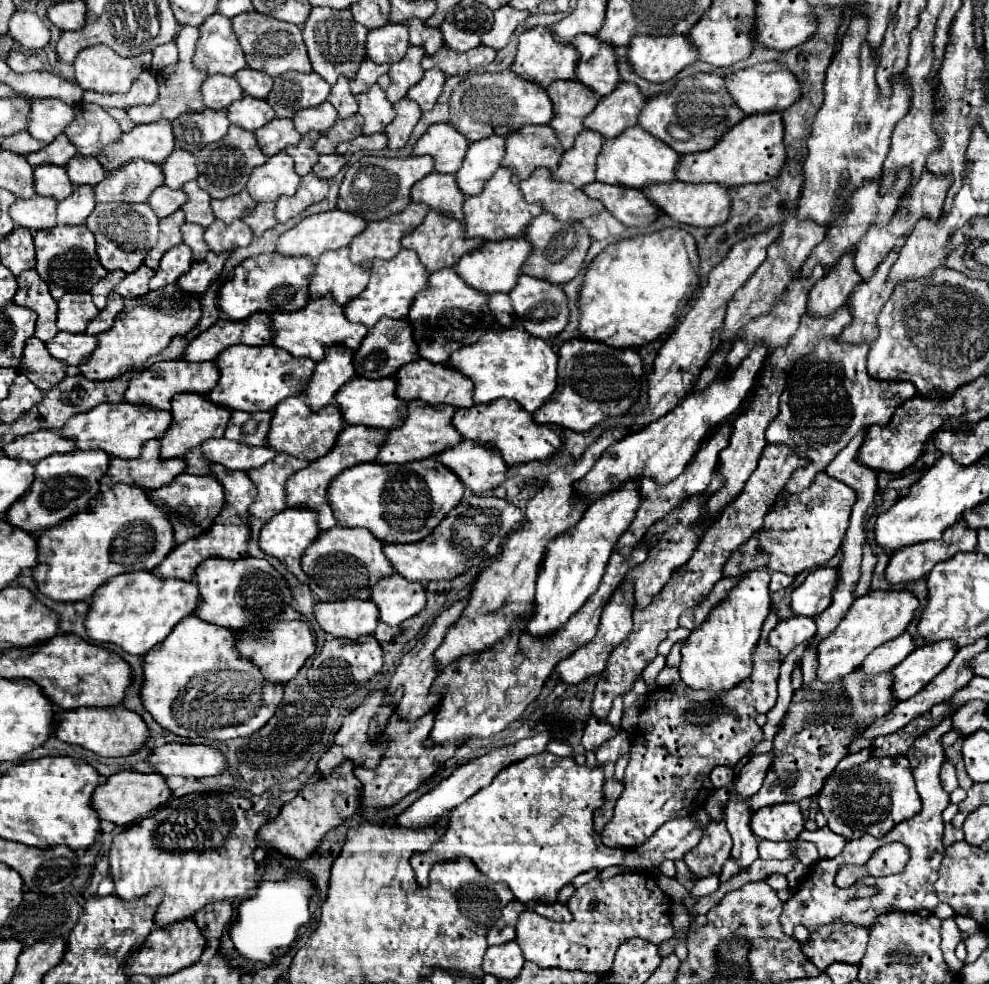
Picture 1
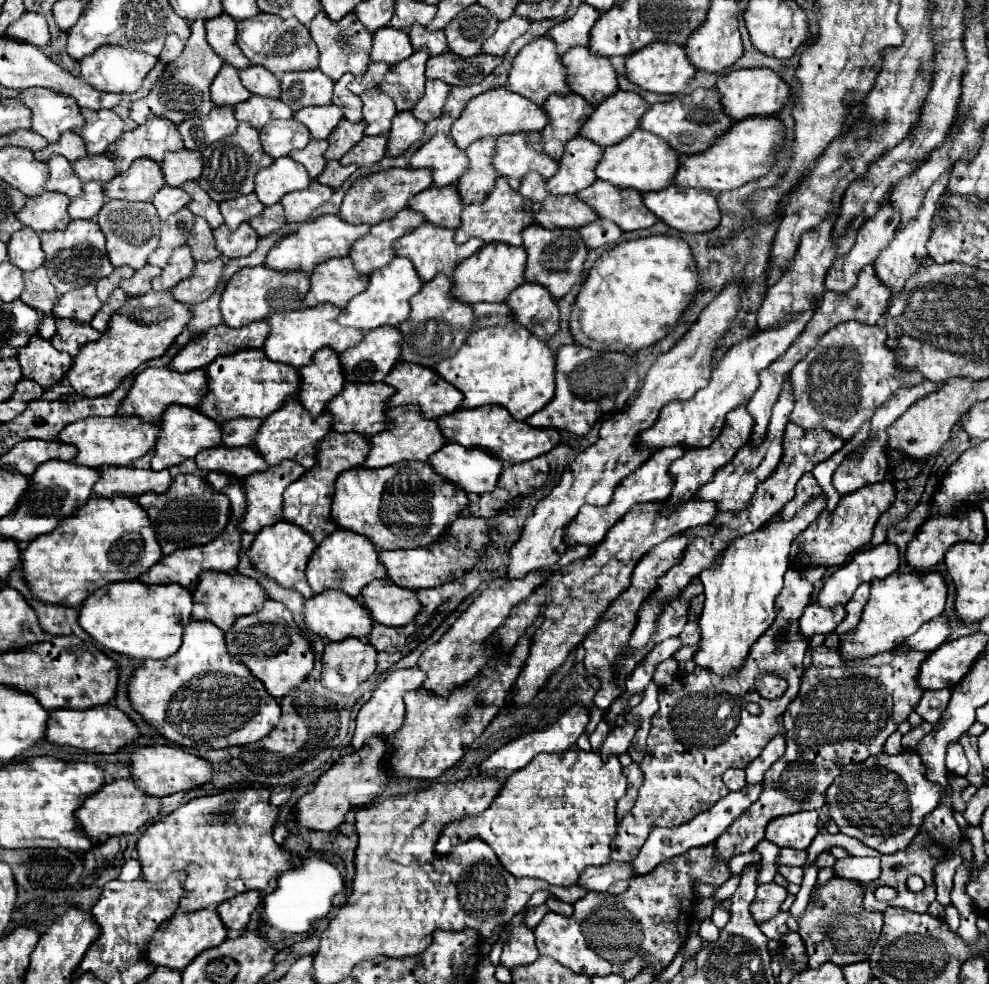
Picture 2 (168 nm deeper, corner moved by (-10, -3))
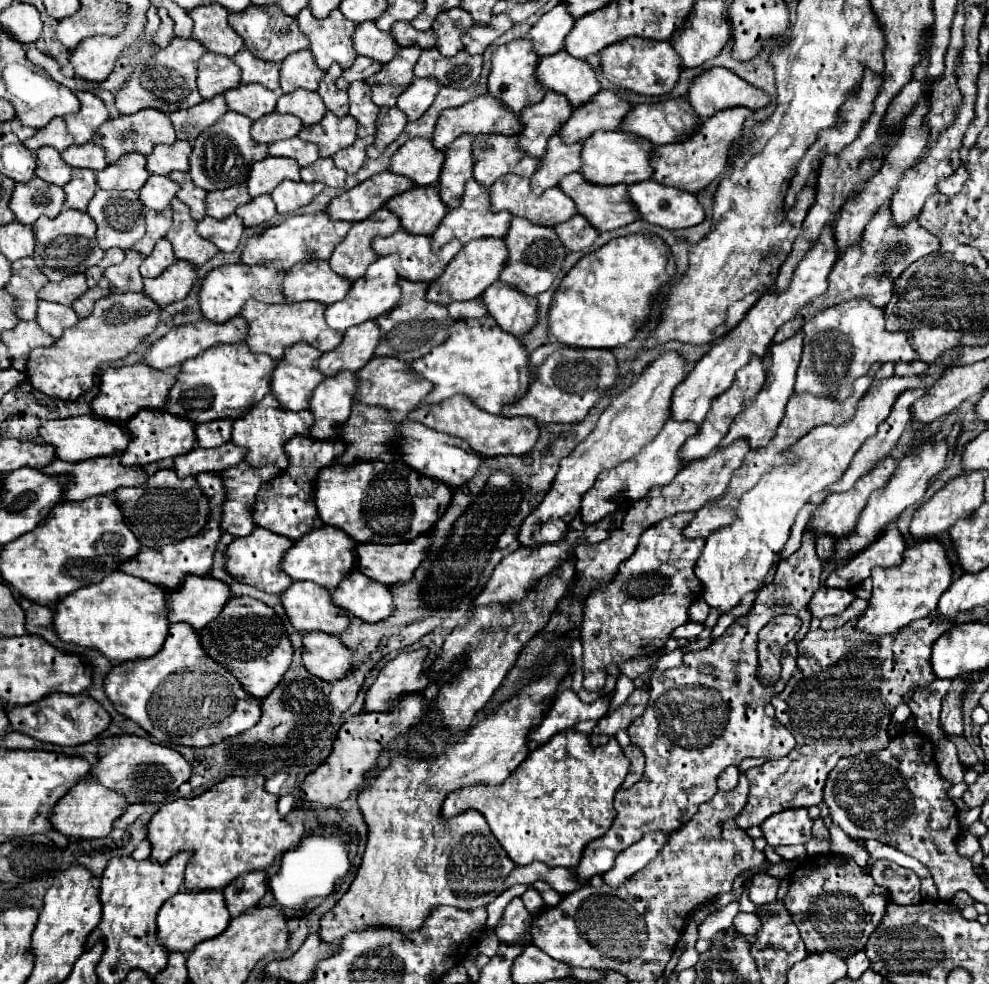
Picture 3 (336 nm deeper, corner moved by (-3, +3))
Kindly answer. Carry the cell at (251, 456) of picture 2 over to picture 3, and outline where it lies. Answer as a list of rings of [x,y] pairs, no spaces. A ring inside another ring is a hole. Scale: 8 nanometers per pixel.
[[[227,442],[219,448],[195,448],[175,458],[173,470],[179,474],[179,478],[197,476],[201,472],[221,474],[223,470],[227,470],[227,466],[243,462],[243,456],[245,456],[243,448],[235,446],[233,442]]]

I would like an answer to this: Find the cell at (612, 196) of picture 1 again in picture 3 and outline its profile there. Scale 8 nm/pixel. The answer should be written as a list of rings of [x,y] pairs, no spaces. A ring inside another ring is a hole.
[[[575,172],[575,174],[569,174],[567,178],[563,178],[563,182],[559,182],[559,188],[575,202],[577,212],[581,216],[585,216],[587,222],[591,222],[591,226],[595,226],[595,230],[599,230],[599,232],[609,232],[609,230],[627,226],[639,218],[635,204],[627,196],[627,190],[625,190],[627,186],[595,186],[595,184],[587,182],[579,172]]]

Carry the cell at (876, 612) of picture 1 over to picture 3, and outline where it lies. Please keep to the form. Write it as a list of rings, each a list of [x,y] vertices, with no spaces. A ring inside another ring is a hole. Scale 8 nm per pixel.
[[[927,538],[917,542],[915,546],[909,546],[905,550],[903,564],[893,568],[875,568],[871,572],[873,594],[869,600],[869,608],[859,618],[855,630],[869,632],[875,636],[895,634],[909,622],[929,616],[931,610],[935,610],[935,602],[939,602],[943,590],[951,586],[951,574],[953,570],[947,558],[947,550],[939,540]]]

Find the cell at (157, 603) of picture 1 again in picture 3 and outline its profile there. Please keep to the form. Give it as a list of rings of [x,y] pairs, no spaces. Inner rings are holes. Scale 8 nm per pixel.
[[[115,570],[105,576],[103,582],[75,590],[75,594],[57,602],[53,626],[63,642],[95,648],[103,652],[111,664],[117,664],[155,656],[167,638],[167,614],[165,592],[159,590],[159,586]]]

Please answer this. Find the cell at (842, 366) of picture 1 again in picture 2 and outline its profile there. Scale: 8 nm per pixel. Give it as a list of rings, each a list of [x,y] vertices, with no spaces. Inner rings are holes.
[[[844,322],[838,328],[832,328],[822,336],[822,340],[810,350],[810,354],[794,366],[790,372],[790,384],[794,392],[794,410],[790,414],[790,422],[802,428],[816,428],[822,426],[834,436],[842,440],[850,440],[864,422],[868,422],[874,412],[888,402],[900,388],[912,388],[920,384],[924,378],[920,372],[906,372],[900,370],[894,362],[894,352],[886,348],[886,330],[882,326],[864,326],[858,322]]]

